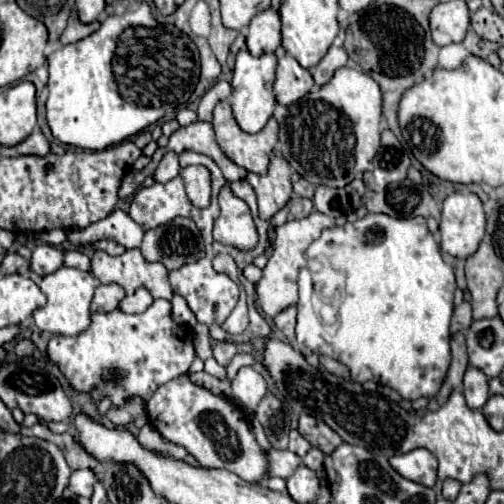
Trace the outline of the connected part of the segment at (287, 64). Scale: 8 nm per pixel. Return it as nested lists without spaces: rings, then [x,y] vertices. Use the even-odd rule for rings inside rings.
[[[286,54],[284,58],[278,60],[276,68],[276,82],[273,84],[273,91],[276,94],[278,104],[290,106],[302,96],[310,92],[314,86],[314,80],[306,68],[302,68],[296,58]]]

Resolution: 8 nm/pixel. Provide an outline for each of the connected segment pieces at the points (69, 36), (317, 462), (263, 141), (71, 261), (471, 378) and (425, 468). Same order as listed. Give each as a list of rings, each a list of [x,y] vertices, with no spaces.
[[[72,14],[72,16],[70,16],[70,20],[68,20],[68,26],[66,26],[66,30],[64,30],[62,38],[60,38],[60,42],[62,42],[62,44],[78,42],[78,40],[82,40],[82,38],[90,36],[92,32],[96,32],[96,28],[100,28],[100,22],[82,24],[82,22],[78,20],[78,16],[76,16],[76,14]]]
[[[312,448],[304,458],[302,458],[304,466],[310,468],[310,470],[318,470],[323,467],[324,454],[318,450],[318,448]]]
[[[226,100],[218,102],[216,108],[214,108],[214,120],[212,120],[212,126],[214,126],[214,132],[216,132],[216,140],[220,144],[220,148],[224,150],[224,154],[236,162],[238,166],[246,168],[248,172],[256,172],[256,174],[264,174],[268,172],[268,164],[270,164],[270,154],[274,150],[274,144],[278,142],[278,122],[276,118],[272,116],[268,120],[268,124],[256,132],[256,134],[248,134],[244,130],[240,130],[240,126],[236,124],[234,116],[232,116],[232,108]]]
[[[64,250],[64,254],[66,254],[64,256],[64,264],[66,266],[74,266],[78,270],[90,272],[92,264],[90,264],[90,256],[86,252],[82,252],[82,250]]]
[[[470,366],[464,376],[464,398],[466,398],[466,404],[474,410],[480,410],[490,398],[488,376],[474,366]]]
[[[416,448],[408,454],[400,454],[400,456],[392,456],[388,460],[392,464],[392,468],[412,480],[412,482],[418,482],[422,486],[434,486],[436,482],[436,456],[432,456],[432,452],[428,452],[426,448]]]

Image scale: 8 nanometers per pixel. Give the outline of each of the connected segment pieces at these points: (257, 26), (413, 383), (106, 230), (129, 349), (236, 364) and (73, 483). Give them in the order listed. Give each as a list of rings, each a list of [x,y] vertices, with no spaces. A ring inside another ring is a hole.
[[[274,8],[258,12],[246,34],[246,44],[252,56],[274,52],[280,46],[280,14]]]
[[[366,214],[356,222],[324,230],[322,236],[306,250],[306,256],[310,260],[326,260],[330,266],[344,266],[346,300],[340,304],[338,322],[334,326],[322,324],[322,318],[314,308],[314,302],[310,300],[310,296],[314,294],[312,272],[308,268],[300,270],[300,300],[296,324],[296,340],[300,352],[304,356],[330,356],[348,366],[356,382],[362,384],[374,380],[382,386],[394,388],[404,400],[418,400],[422,396],[432,398],[440,390],[440,384],[444,382],[448,364],[452,360],[450,318],[454,312],[456,280],[452,266],[448,266],[440,256],[440,248],[432,238],[426,220],[422,216],[390,218],[386,214]]]
[[[114,210],[110,212],[104,220],[98,220],[94,224],[90,224],[84,230],[70,230],[68,232],[68,240],[70,244],[74,244],[76,248],[82,248],[84,244],[92,244],[98,242],[102,238],[114,240],[118,244],[122,244],[124,248],[140,248],[142,244],[142,236],[144,230],[140,224],[136,224],[126,212],[122,210]]]
[[[154,300],[142,314],[126,314],[122,310],[92,314],[90,328],[78,336],[52,336],[48,358],[60,368],[74,392],[90,394],[92,388],[98,388],[112,406],[124,406],[132,396],[148,400],[158,386],[186,374],[196,352],[192,330],[188,334],[186,328],[172,320],[172,304]]]
[[[236,354],[236,356],[232,358],[232,362],[226,366],[226,370],[228,370],[228,380],[232,380],[242,366],[252,366],[252,364],[254,364],[254,356],[252,356],[252,354]]]
[[[74,470],[70,476],[70,484],[68,488],[84,498],[92,496],[92,486],[96,484],[96,476],[92,470]]]

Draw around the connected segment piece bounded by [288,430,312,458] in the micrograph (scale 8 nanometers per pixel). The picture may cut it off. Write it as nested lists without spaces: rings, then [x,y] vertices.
[[[290,430],[290,442],[288,442],[288,450],[290,452],[294,452],[294,454],[298,454],[302,458],[310,448],[312,448],[310,442],[304,440],[298,430]]]

